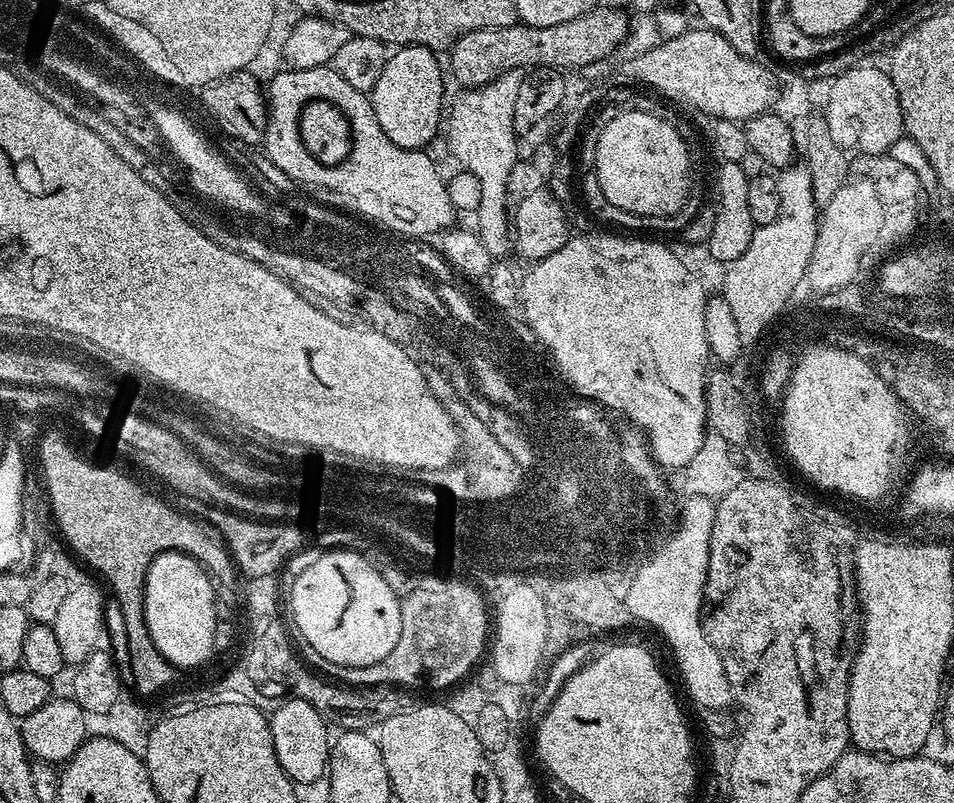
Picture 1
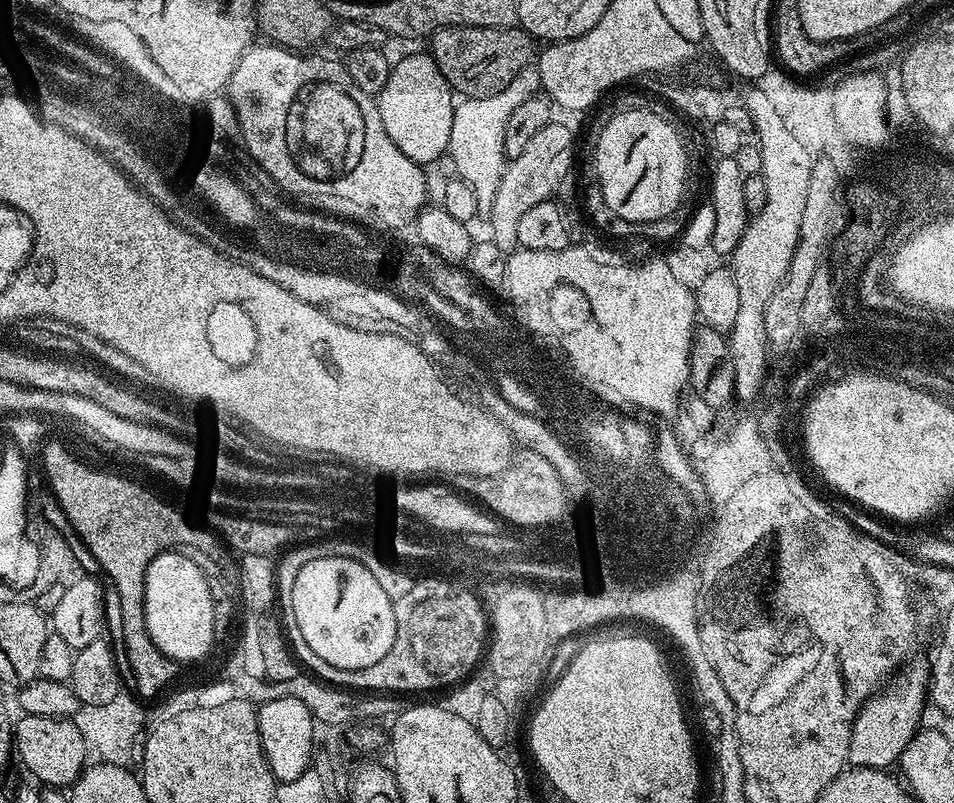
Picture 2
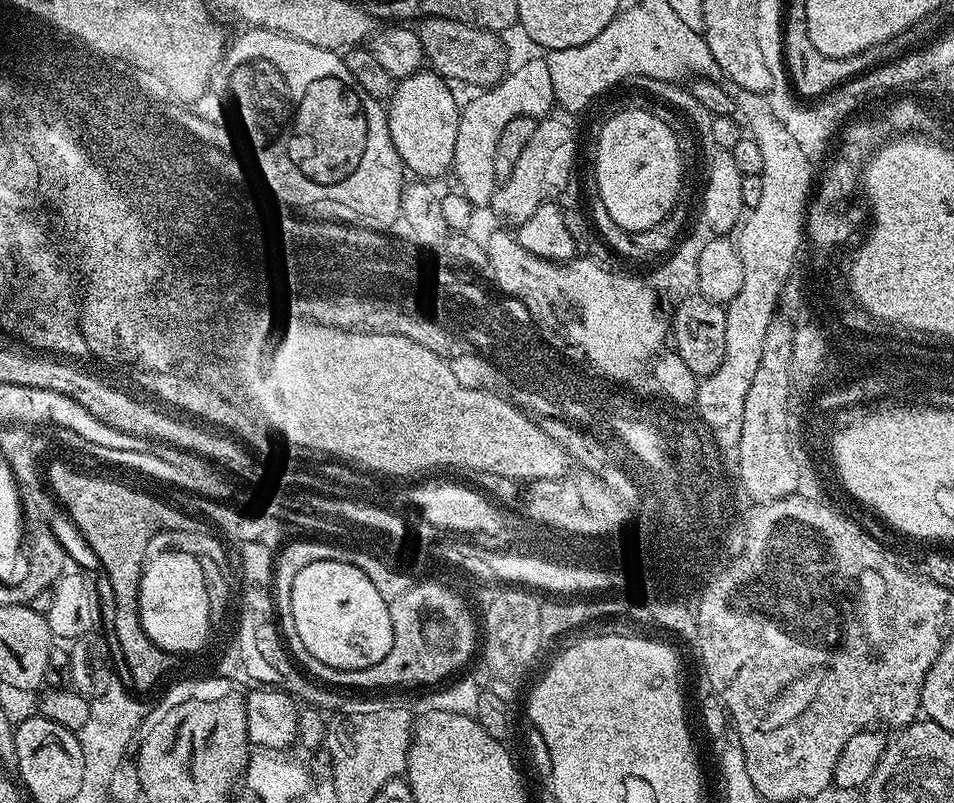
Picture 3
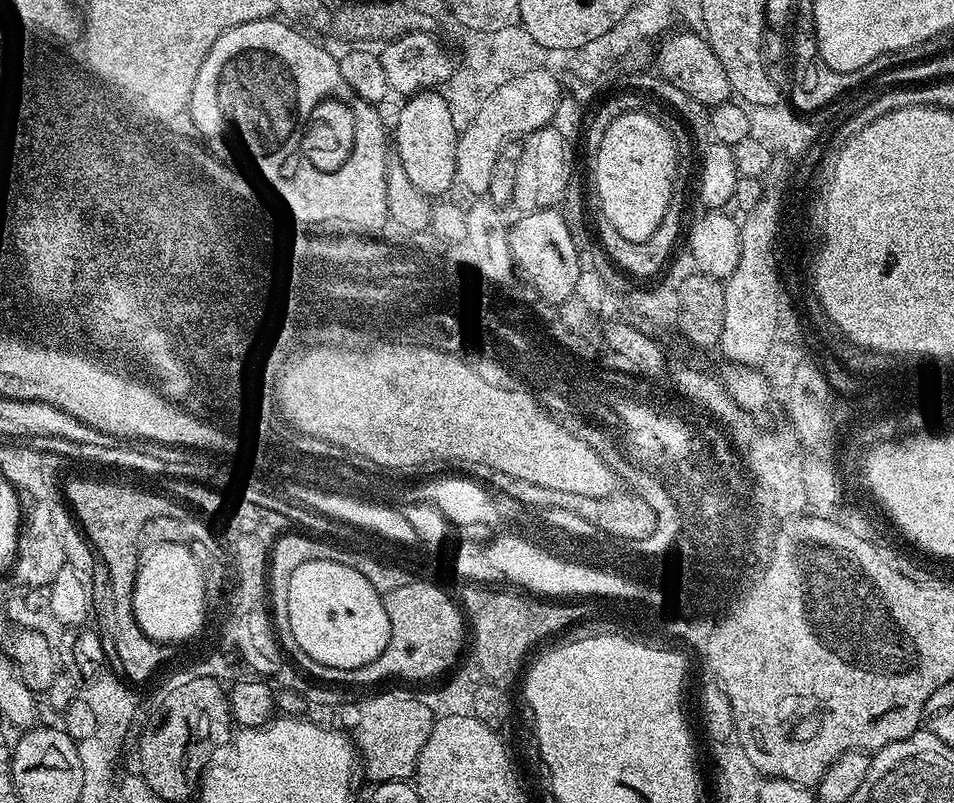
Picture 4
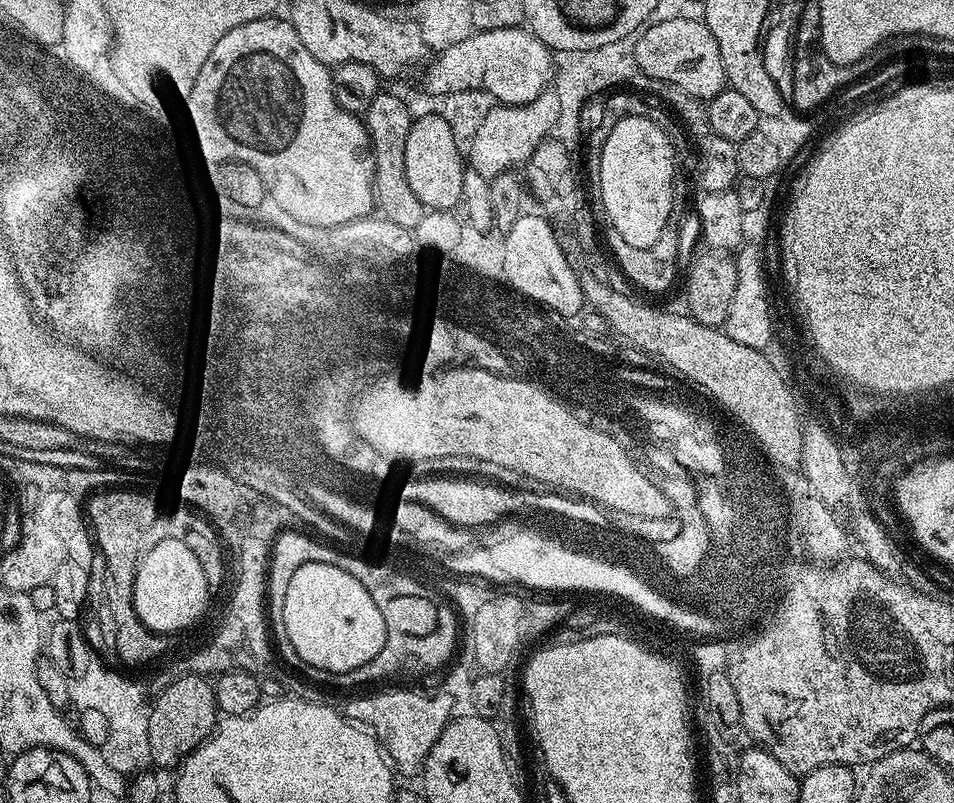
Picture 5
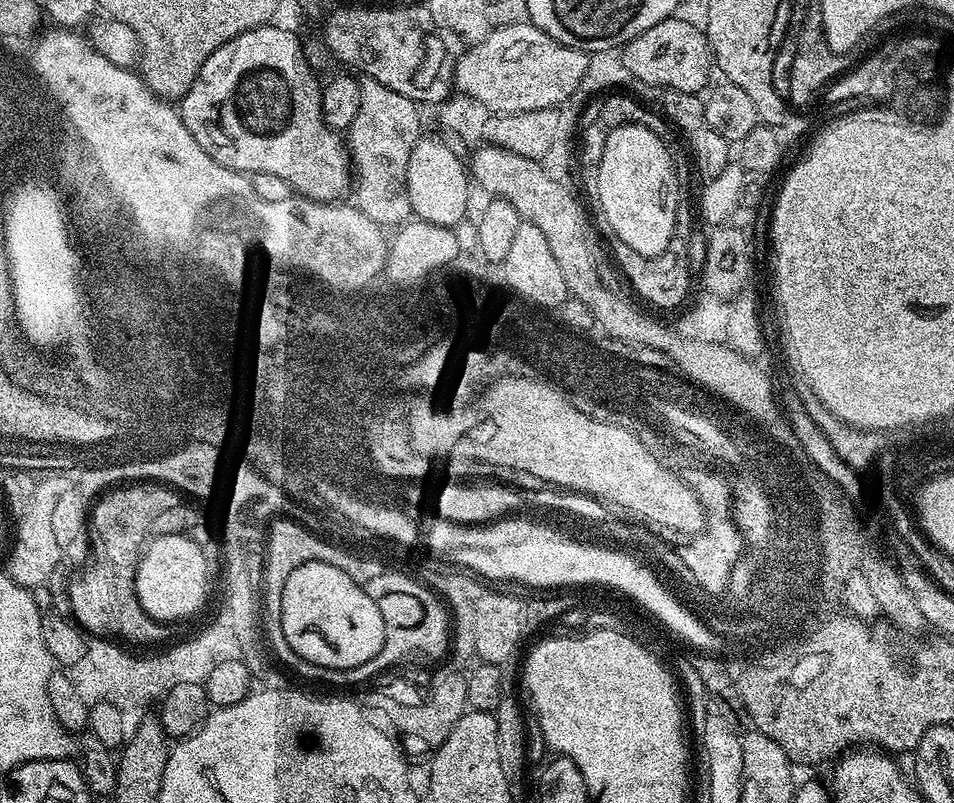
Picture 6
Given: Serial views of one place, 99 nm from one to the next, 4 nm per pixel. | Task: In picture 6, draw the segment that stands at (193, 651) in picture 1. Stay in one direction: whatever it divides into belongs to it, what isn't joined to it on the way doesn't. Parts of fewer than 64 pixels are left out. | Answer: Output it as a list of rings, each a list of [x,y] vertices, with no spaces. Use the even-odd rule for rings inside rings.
[[[183,534],[157,535],[155,539],[143,549],[140,557],[136,571],[138,598],[151,616],[186,613],[203,595],[204,561],[199,554],[200,547]]]

